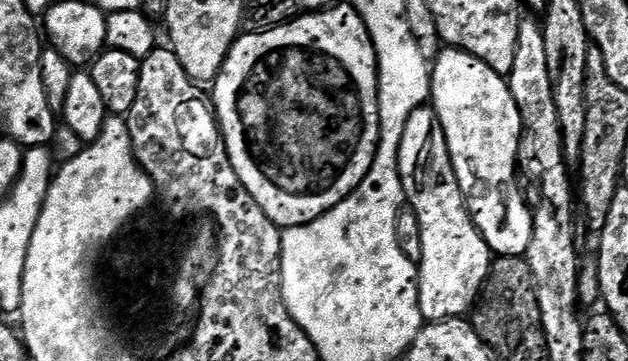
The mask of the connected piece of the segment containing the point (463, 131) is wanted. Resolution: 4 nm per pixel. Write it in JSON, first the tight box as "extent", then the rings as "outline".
{"extent":[430,48,532,256],"outline":[[[460,48],[443,49],[437,60],[431,65],[432,70],[432,94],[430,97],[430,106],[438,114],[442,122],[442,130],[446,134],[446,146],[450,150],[450,162],[454,166],[454,174],[458,178],[458,186],[464,195],[464,205],[468,207],[468,213],[472,216],[474,226],[480,232],[480,236],[488,244],[488,248],[496,256],[524,256],[530,246],[532,237],[532,212],[528,208],[528,202],[524,199],[524,189],[521,181],[518,179],[518,165],[520,163],[520,140],[524,137],[524,127],[522,126],[522,114],[514,102],[514,94],[510,94],[508,82],[505,77],[498,75],[486,62],[474,58],[474,54],[463,52]]]}

